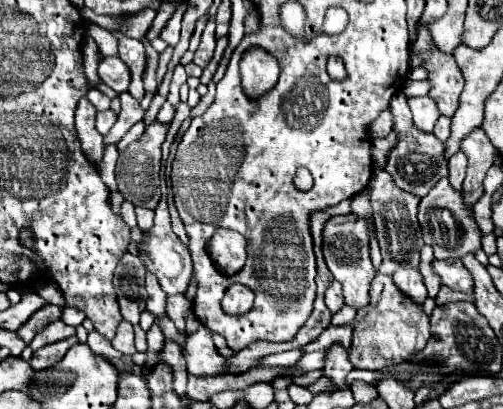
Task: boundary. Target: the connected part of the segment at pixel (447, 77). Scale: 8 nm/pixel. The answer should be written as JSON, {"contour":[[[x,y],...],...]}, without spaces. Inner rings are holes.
{"contour":[[[424,26],[420,28],[414,52],[426,56],[424,68],[428,68],[432,82],[429,96],[438,102],[440,114],[452,116],[458,108],[458,98],[464,88],[464,78],[455,59],[436,48],[428,28]]]}

